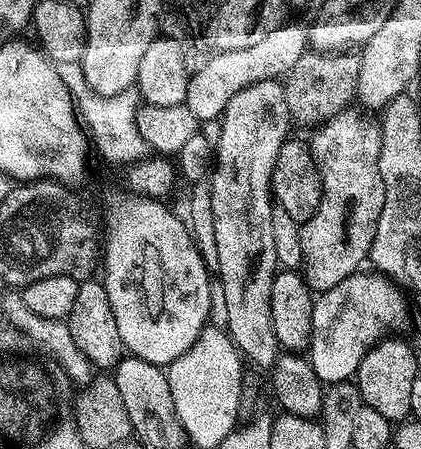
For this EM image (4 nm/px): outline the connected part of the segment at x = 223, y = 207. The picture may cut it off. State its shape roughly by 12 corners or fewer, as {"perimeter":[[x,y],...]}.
{"perimeter":[[281,81],[236,92],[209,179],[224,329],[280,353],[270,181],[291,133]]}

